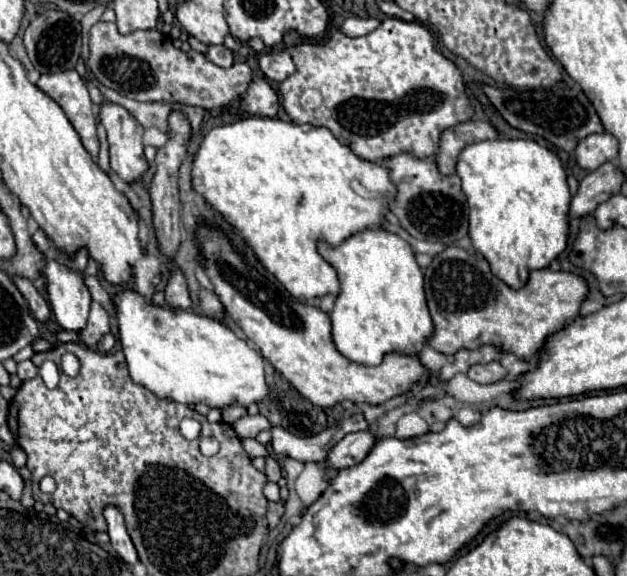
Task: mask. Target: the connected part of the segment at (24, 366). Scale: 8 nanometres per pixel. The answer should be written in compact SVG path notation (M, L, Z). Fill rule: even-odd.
M23 360L17 364L17 376L25 382L25 380L31 380L39 374L39 368L31 362L31 360Z

